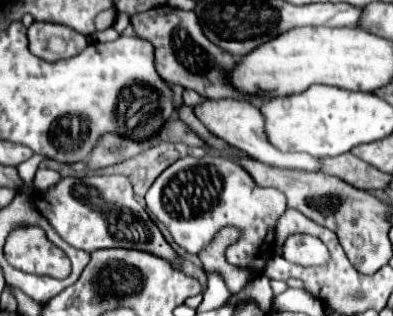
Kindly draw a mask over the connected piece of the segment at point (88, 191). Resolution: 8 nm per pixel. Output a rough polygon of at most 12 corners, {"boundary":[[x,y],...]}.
{"boundary":[[64,176],[32,196],[70,246],[178,254],[126,176]]}

